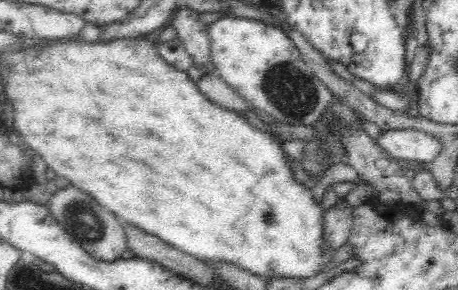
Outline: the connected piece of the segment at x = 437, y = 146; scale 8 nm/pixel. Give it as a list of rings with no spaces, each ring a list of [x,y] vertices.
[[[408,128],[382,132],[378,145],[397,160],[429,163],[441,152],[441,142],[430,133]]]

